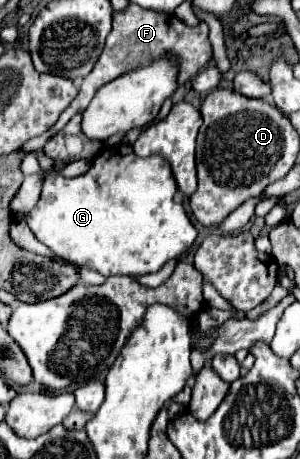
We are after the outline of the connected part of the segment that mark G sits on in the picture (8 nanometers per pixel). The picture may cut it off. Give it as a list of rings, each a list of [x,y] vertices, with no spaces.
[[[118,143],[104,149],[90,163],[84,175],[66,179],[62,175],[46,177],[40,201],[26,215],[26,223],[40,243],[50,247],[58,257],[68,259],[78,267],[90,267],[104,277],[112,275],[146,275],[158,271],[166,261],[188,251],[196,239],[196,229],[190,223],[182,205],[174,203],[176,181],[170,165],[162,157],[140,159],[128,143]]]

